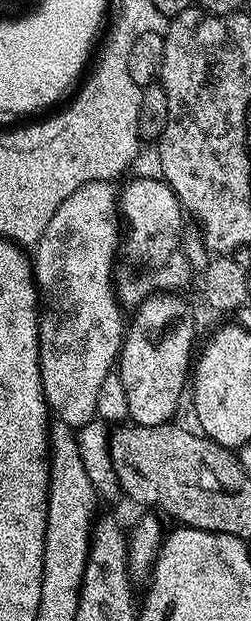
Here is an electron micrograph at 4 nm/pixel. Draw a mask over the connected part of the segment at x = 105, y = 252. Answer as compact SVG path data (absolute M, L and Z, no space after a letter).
M113 181L89 182L76 188L76 192L56 208L56 216L48 220L48 228L44 228L44 236L40 236L32 254L40 299L38 355L46 405L57 421L75 428L95 421L100 384L104 384L104 376L115 369L118 355L122 353L124 310L114 293L114 264L124 230L120 225L120 190L114 185Z

